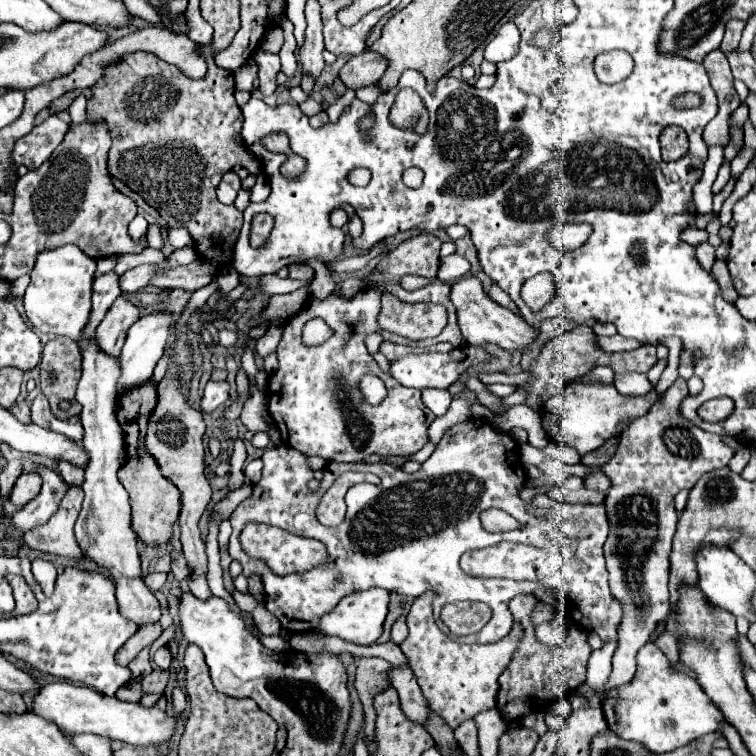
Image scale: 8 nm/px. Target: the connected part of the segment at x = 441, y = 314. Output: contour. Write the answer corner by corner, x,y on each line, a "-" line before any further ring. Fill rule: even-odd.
390,293
382,295
378,324
382,330
410,340
438,336
446,326
446,308
436,304
408,304

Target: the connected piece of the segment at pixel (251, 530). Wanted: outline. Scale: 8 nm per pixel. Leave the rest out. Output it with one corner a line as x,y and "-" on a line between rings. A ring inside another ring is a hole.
248,522
240,534
240,544
244,552
256,560
262,560
276,576
286,576
286,574
302,574
312,568
326,566
330,556
326,552
326,546
316,540
316,538
306,538
306,536
294,536
282,528
270,526
270,524
260,524
260,522

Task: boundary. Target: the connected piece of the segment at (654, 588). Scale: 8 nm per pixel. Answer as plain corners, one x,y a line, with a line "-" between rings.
678,378
650,408
650,420
646,414
630,422
620,434
616,454
604,464
604,474
612,480
604,500
610,522
604,558
610,574
610,590
624,612
618,626
618,648
614,652
608,688
626,684
634,678
636,652
670,614
668,556
678,522
674,496
682,488
692,488
704,472
726,466
734,456
734,450
728,448
720,436
700,430
682,416
680,404
686,396
686,380

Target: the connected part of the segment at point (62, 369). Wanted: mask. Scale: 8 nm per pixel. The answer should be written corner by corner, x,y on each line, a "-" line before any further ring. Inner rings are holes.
56,336
52,338
42,352
40,362
40,382
42,392
46,394
52,414
58,420
70,420
80,414
80,404
74,400
76,384
80,380
80,350
72,340
-
50,372
56,374
56,382
50,382
-
60,400
70,400
72,406
68,412
58,408

